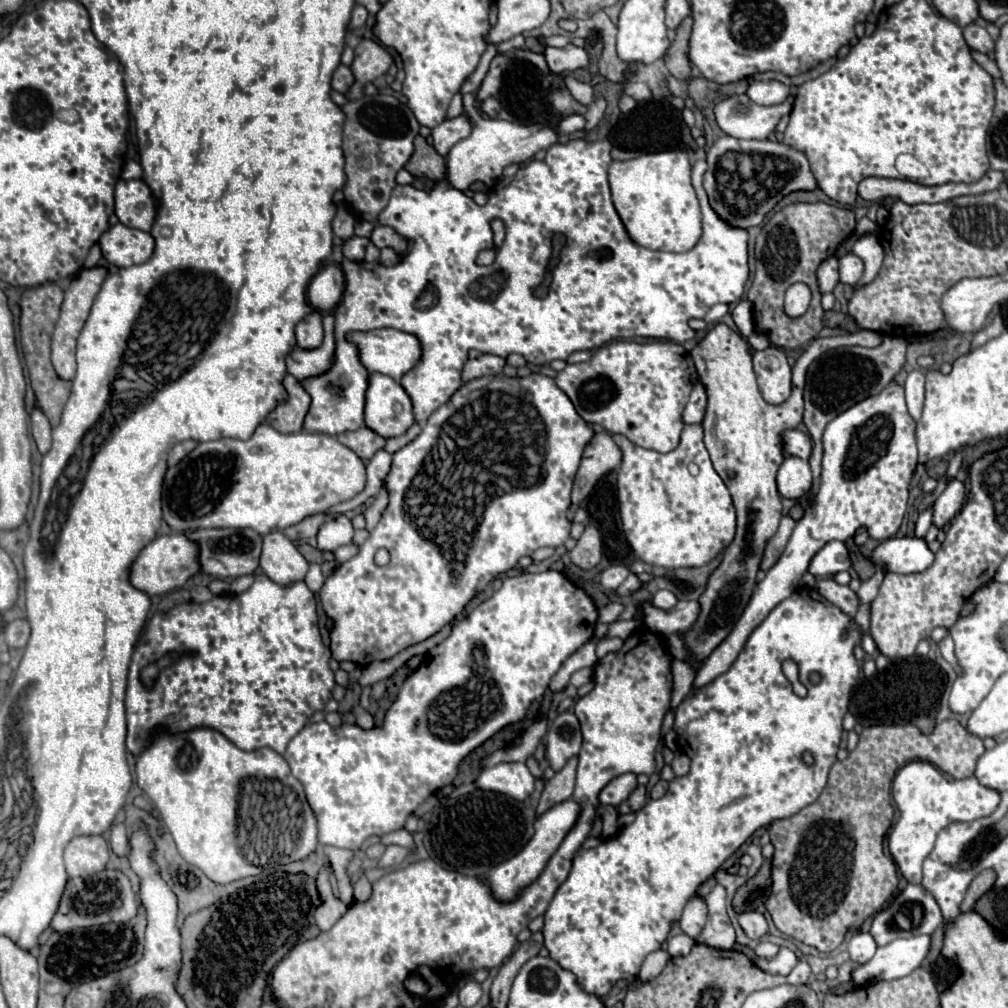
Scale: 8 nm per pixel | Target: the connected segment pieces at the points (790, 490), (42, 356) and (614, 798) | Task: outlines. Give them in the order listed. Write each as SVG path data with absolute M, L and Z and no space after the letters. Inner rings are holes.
M786 456L778 470L776 484L778 484L780 496L792 498L792 500L798 500L806 492L810 492L812 472L810 472L808 460L800 460L796 456Z
M54 282L36 286L36 288L26 288L20 296L20 338L22 338L22 352L26 358L26 366L28 366L28 374L30 374L30 382L36 394L36 404L44 410L44 414L48 416L52 428L56 428L56 424L60 424L60 416L62 416L62 408L70 396L70 382L60 380L50 364L50 336L54 332L58 314L60 314L60 306L62 306L62 288Z
M622 774L618 778L614 778L602 792L600 792L600 802L606 806L606 804L612 804L612 806L618 806L620 802L624 802L630 792L638 786L636 782L636 774Z

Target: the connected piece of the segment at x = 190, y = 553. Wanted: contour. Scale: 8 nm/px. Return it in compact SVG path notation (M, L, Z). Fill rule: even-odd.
M168 534L168 536L156 536L136 558L136 562L132 564L132 572L130 572L130 582L150 594L166 594L172 592L176 588L182 588L192 576L200 574L200 548L196 548L194 540L188 540L186 534Z

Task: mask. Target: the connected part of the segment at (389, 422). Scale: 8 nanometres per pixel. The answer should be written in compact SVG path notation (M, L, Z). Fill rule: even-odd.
M372 372L368 376L364 420L368 428L384 438L404 434L414 424L414 414L402 384L390 376Z

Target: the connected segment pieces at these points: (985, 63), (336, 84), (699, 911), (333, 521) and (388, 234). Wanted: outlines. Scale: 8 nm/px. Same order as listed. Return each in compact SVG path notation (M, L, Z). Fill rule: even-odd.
M972 50L972 58L992 76L992 78L1000 78L1000 70L998 70L998 66L996 66L996 62L994 60L990 60L986 54L982 54L982 52L976 52L976 50Z
M344 64L338 66L336 72L334 72L334 76L332 76L332 88L338 90L338 92L342 92L342 94L346 94L352 88L352 84L354 84L352 70L348 66L344 66Z
M690 898L684 912L682 912L682 918L680 918L680 928L686 936L690 936L692 940L696 940L706 924L706 914L708 914L708 908L706 904L702 902L702 898Z
M344 514L328 516L318 532L318 548L334 552L336 548L350 544L352 536L354 536L354 528L348 516Z
M380 224L374 228L370 240L372 240L378 248L392 248L392 250L398 252L398 254L406 252L406 250L408 250L408 244L410 244L406 236L398 234L398 232L396 232L394 228L390 228L390 226L380 226Z

